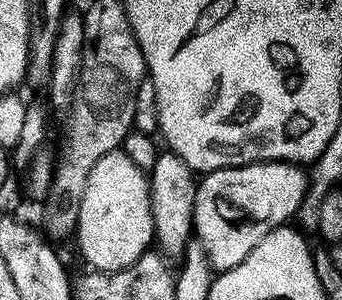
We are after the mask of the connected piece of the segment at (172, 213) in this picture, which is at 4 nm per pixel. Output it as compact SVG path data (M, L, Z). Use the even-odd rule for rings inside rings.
M163 150L160 151L157 162L153 162L149 183L151 186L151 213L155 227L154 243L164 257L182 257L187 245L193 240L195 203L199 189L196 173L192 172L189 166L185 166L185 162L178 154L170 150Z

